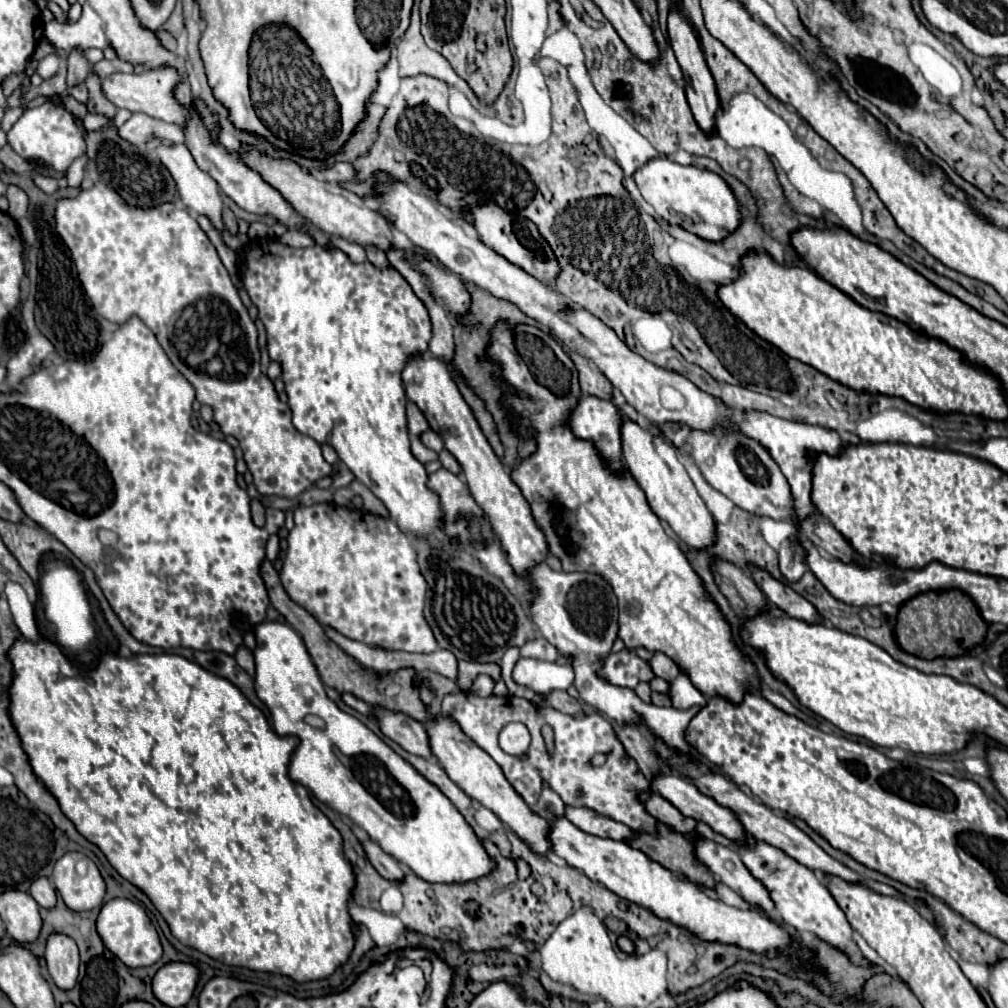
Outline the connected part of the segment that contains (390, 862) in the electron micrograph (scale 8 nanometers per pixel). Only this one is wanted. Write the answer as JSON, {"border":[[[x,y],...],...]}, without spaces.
{"border":[[[369,839],[369,841],[363,841],[363,847],[365,847],[369,861],[373,863],[373,867],[379,871],[379,875],[383,879],[389,879],[389,881],[395,881],[395,883],[401,883],[405,879],[405,873],[399,867],[399,863],[391,855],[387,855],[377,843],[373,843]]]}

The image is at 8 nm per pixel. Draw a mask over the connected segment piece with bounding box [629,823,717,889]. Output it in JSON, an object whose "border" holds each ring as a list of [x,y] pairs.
{"border":[[[659,823],[659,835],[643,835],[641,833],[629,845],[643,851],[647,857],[655,859],[669,871],[673,871],[681,877],[687,877],[701,887],[715,889],[715,885],[717,885],[711,871],[705,865],[697,863],[695,847],[683,835],[671,831],[663,823]]]}

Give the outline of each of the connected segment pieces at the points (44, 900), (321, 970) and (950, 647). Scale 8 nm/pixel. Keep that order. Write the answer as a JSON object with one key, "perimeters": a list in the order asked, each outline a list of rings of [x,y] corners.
{"perimeters":[[[[37,879],[33,885],[31,885],[31,897],[37,901],[39,907],[45,907],[45,909],[51,909],[55,907],[57,903],[57,895],[55,895],[55,889],[51,885],[49,879]]],[[[19,637],[9,651],[9,659],[15,669],[15,679],[9,687],[9,715],[17,733],[21,735],[23,749],[29,755],[35,775],[57,797],[63,813],[75,823],[77,831],[103,851],[107,861],[123,879],[139,887],[151,899],[155,909],[167,921],[171,933],[183,945],[193,947],[225,965],[285,975],[297,983],[325,979],[347,963],[355,947],[353,919],[349,913],[349,901],[353,899],[355,889],[355,873],[343,855],[341,833],[313,805],[309,791],[301,783],[289,779],[291,753],[299,745],[297,737],[277,735],[269,727],[265,715],[253,707],[233,683],[227,683],[227,679],[217,677],[179,655],[133,655],[131,659],[103,655],[97,669],[85,671],[71,663],[71,659],[65,657],[55,643],[43,639],[33,643]]],[[[959,589],[945,591],[925,591],[907,599],[897,613],[897,623],[893,629],[897,645],[915,657],[935,659],[935,657],[957,657],[965,649],[983,641],[987,633],[987,623],[981,619],[975,603]]]]}

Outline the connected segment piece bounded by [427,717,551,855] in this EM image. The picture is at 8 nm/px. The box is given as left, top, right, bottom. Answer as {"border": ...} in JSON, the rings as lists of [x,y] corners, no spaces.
{"border":[[[439,717],[437,721],[427,723],[427,735],[429,735],[433,755],[439,759],[439,765],[447,771],[447,775],[455,785],[459,785],[471,799],[479,801],[483,807],[493,811],[521,841],[529,845],[529,849],[535,855],[547,855],[551,851],[551,839],[549,839],[551,823],[545,817],[537,815],[523,801],[523,797],[513,789],[513,785],[507,781],[501,767],[491,759],[491,755],[487,755],[481,747],[469,741],[463,735],[463,731],[459,731],[459,727],[451,723],[451,719]]]}

